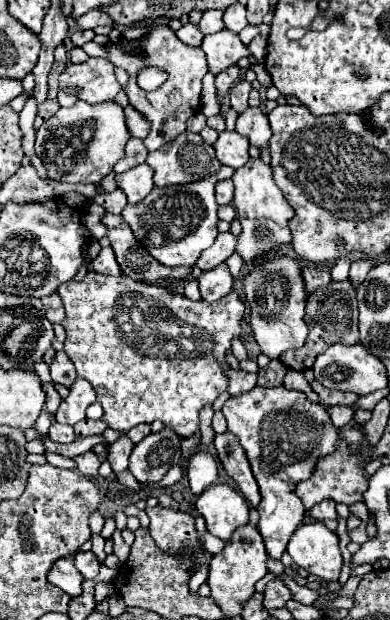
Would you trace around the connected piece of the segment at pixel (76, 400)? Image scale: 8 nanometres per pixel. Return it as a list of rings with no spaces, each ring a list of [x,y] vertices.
[[[77,378],[71,388],[69,388],[69,396],[61,402],[59,410],[55,412],[55,420],[61,422],[61,424],[77,424],[79,420],[85,418],[85,410],[89,404],[95,402],[95,390],[93,386],[83,380],[83,378]]]

